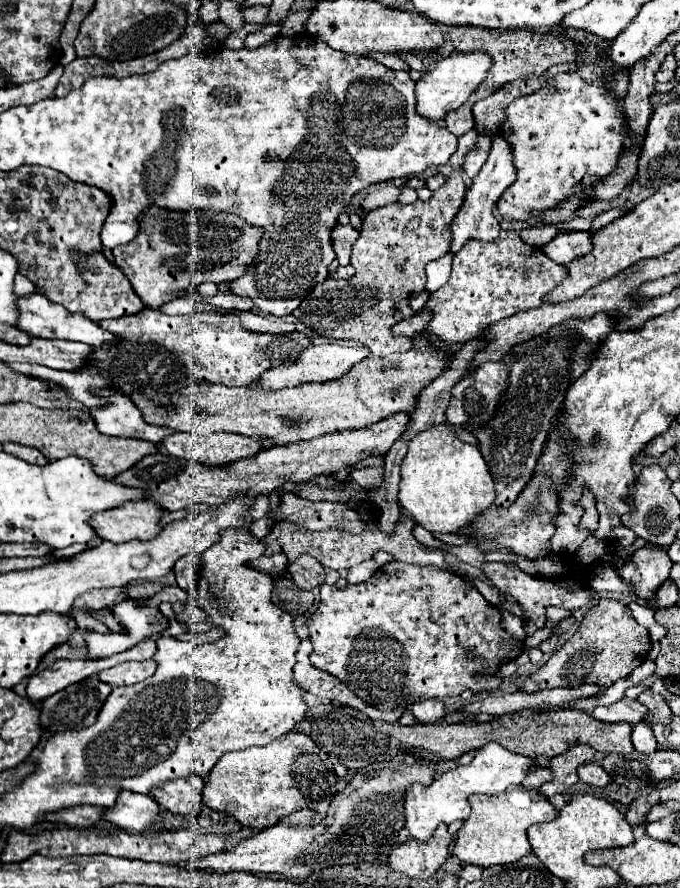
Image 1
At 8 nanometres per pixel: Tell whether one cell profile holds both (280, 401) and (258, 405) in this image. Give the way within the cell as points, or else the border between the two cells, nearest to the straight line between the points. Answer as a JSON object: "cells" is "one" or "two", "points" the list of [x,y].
{"cells":"one","points":[[275,407]]}

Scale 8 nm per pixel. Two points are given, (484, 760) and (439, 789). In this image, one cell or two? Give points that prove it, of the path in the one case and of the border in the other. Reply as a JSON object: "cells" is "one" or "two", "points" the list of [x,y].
{"cells":"one","points":[[469,786]]}

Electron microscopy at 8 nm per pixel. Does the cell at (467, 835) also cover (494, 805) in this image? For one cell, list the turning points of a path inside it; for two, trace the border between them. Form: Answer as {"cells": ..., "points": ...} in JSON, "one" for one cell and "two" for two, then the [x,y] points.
{"cells":"one","points":[[483,826]]}

